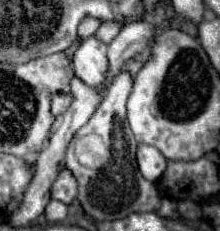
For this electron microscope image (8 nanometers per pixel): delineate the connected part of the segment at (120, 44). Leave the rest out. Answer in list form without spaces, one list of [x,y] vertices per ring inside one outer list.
[[[131,22],[121,28],[117,38],[109,44],[109,74],[105,86],[111,84],[115,78],[115,72],[121,72],[125,62],[139,54],[153,38],[153,26],[147,22]]]

